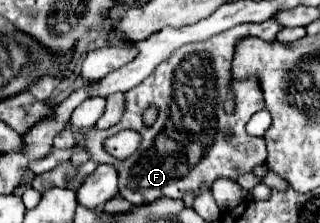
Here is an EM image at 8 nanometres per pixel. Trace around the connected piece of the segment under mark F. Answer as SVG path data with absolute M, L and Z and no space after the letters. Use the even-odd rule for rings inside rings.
M266 20L258 24L238 24L226 32L220 32L204 42L194 42L178 48L150 78L128 90L126 110L120 122L108 130L90 128L84 132L84 148L90 154L88 162L78 168L78 182L84 182L98 164L110 164L118 170L118 190L120 196L130 200L134 206L142 206L146 202L154 202L158 198L184 198L184 194L198 196L202 186L214 184L218 178L238 180L242 174L252 172L258 164L266 162L266 142L262 138L254 138L246 132L246 122L252 114L264 110L262 88L258 86L258 78L232 78L232 56L236 42L242 38L254 36L264 42L274 42L276 34L282 30L282 24L276 20ZM228 90L236 96L236 112L224 112L224 96ZM148 106L158 106L160 114L154 126L142 124L142 112ZM224 126L232 128L232 138L224 140ZM134 130L142 136L140 148L126 158L124 162L112 158L102 148L102 140L120 132Z

